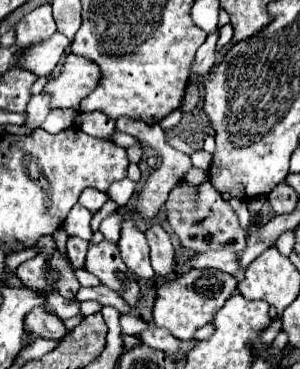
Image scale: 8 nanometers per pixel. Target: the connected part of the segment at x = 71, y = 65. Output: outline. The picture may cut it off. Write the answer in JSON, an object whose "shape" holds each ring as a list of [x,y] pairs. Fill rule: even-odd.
{"shape":[[[68,55],[62,75],[50,79],[44,91],[52,95],[52,107],[72,107],[78,109],[80,99],[92,93],[98,87],[98,67],[92,61],[86,61],[78,55]]]}

